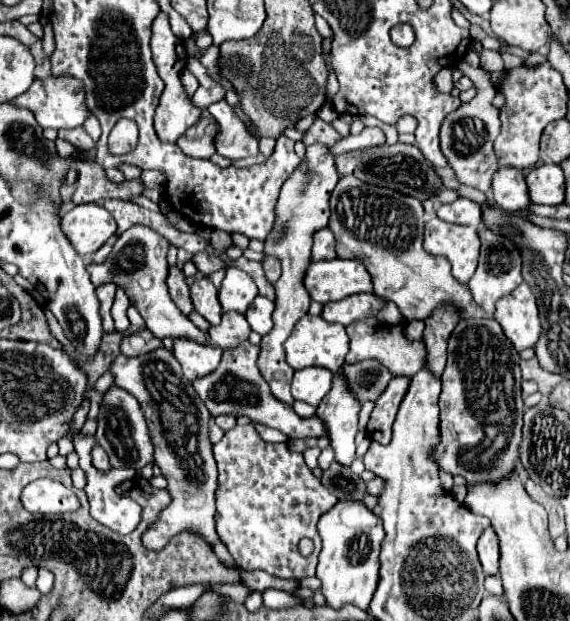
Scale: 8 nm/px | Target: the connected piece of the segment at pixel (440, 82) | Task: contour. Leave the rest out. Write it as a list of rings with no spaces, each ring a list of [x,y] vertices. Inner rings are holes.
[[[445,67],[435,76],[435,85],[441,92],[450,92],[454,85],[452,80],[452,68]]]

